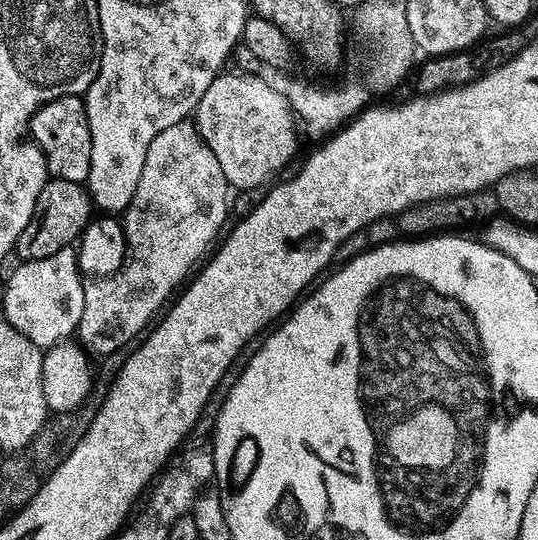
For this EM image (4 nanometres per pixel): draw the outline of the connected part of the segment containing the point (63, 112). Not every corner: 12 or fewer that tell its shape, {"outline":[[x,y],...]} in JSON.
{"outline":[[82,95],[40,106],[29,134],[52,177],[88,183],[91,128]]}

